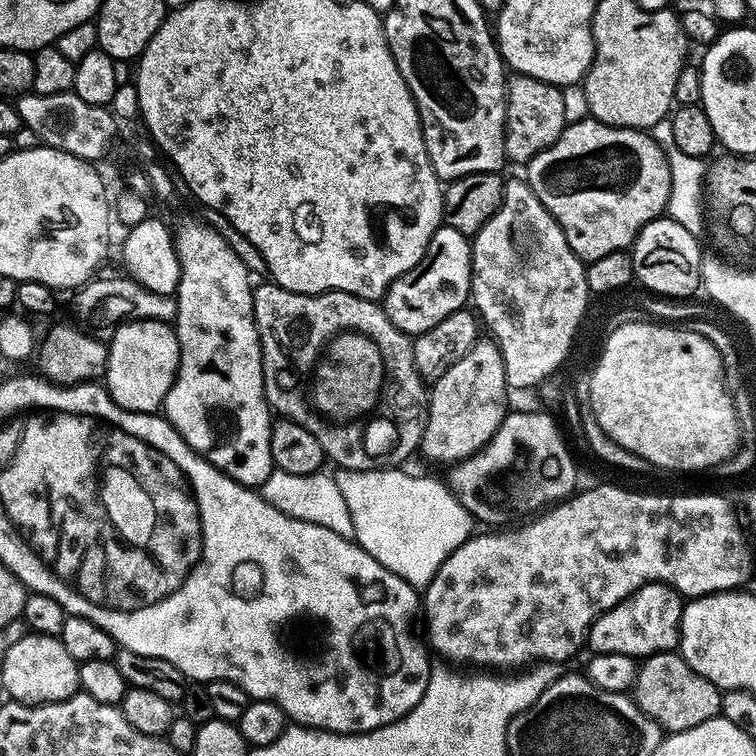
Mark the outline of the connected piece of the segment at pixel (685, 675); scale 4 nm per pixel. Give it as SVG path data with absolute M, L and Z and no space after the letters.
M676 650L653 652L643 657L636 669L636 681L630 695L637 706L668 734L702 726L702 722L720 715L721 689L702 678L702 674L694 671Z

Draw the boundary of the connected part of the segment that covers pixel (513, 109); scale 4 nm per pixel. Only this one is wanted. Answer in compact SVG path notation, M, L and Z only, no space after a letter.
M512 74L506 80L506 99L504 101L504 154L520 166L546 150L564 132L566 102L564 93L557 85L547 84L538 78Z

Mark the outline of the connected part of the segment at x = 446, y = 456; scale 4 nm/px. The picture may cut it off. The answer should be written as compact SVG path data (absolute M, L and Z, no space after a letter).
M484 339L462 354L462 358L458 358L458 362L454 362L454 366L431 385L428 421L418 452L436 464L451 466L481 452L510 411L502 354L491 339Z

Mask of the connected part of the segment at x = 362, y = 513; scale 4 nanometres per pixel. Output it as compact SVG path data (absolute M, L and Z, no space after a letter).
M400 466L376 468L373 472L340 470L335 477L354 518L355 543L411 588L423 590L442 562L473 535L474 521L443 479L411 476L404 470Z

